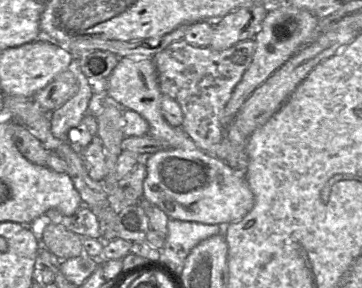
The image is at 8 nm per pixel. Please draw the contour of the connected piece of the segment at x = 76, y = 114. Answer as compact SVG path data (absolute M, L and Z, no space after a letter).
M78 58L71 61L68 69L76 78L78 90L66 103L49 114L51 132L62 141L68 141L68 132L88 113L88 105L93 94L93 84L84 75Z

